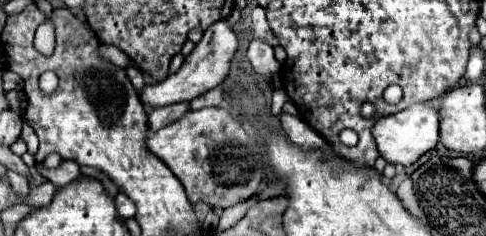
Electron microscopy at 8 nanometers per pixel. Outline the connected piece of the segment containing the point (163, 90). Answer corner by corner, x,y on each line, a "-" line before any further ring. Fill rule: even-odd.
223,19
223,21
213,23
203,33
203,39
195,45
191,55
185,57
181,69
175,75
169,75
163,83
147,85
145,91
141,93
141,101
151,107
165,107
165,105
181,103
181,101
191,101
191,99
207,93
209,89
213,89
225,81
225,77
229,75
229,65
231,65
235,51
237,51
237,37
229,29
227,21

